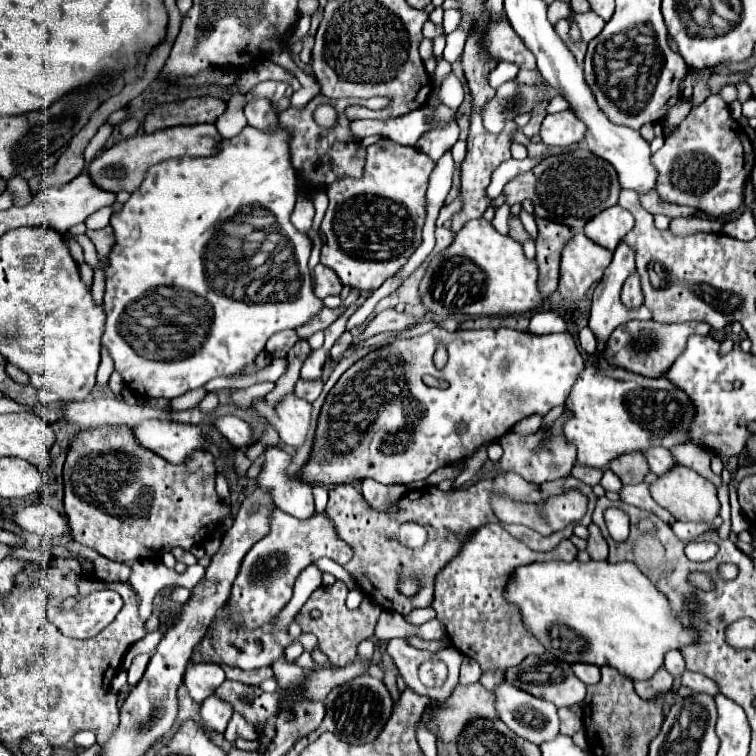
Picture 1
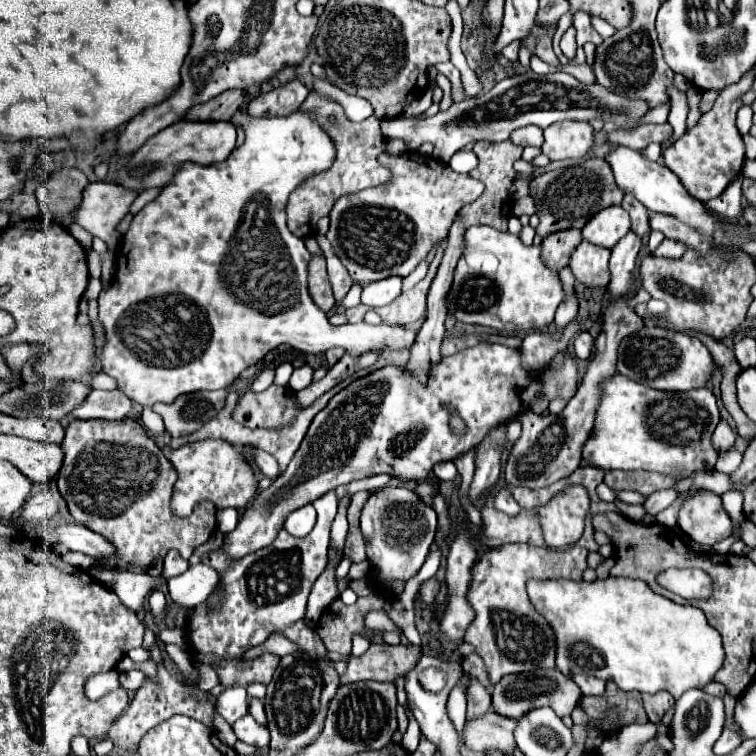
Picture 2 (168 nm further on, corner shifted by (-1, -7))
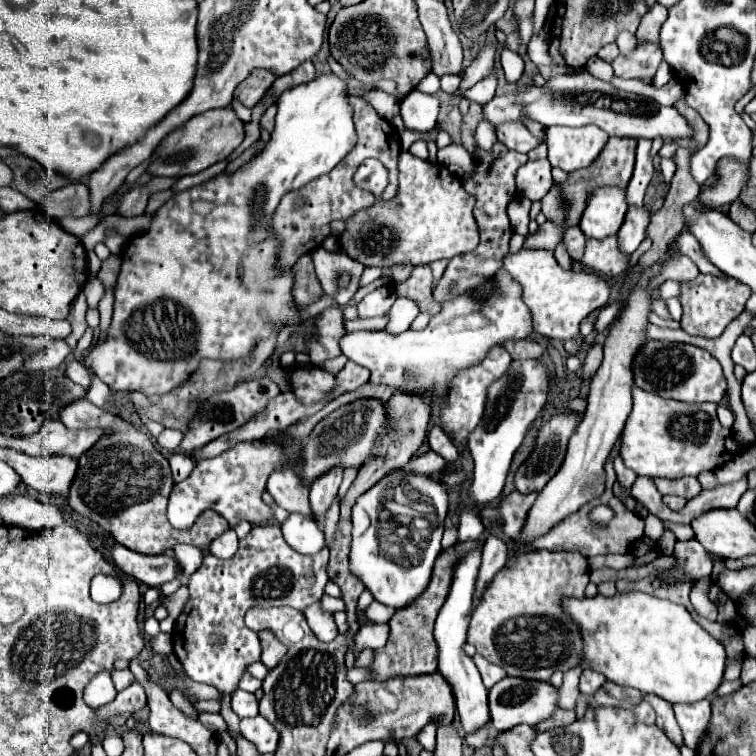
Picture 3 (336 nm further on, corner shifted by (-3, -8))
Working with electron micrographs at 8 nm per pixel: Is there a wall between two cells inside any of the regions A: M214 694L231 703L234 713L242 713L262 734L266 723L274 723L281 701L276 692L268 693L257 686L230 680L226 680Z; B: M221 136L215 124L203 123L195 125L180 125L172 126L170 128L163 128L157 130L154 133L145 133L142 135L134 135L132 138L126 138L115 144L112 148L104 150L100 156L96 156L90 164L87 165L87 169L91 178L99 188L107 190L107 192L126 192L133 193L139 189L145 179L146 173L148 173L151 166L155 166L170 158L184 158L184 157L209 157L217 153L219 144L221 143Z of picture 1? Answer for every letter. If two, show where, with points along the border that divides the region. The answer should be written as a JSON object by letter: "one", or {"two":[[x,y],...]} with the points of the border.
{"A":"one","B":"one"}

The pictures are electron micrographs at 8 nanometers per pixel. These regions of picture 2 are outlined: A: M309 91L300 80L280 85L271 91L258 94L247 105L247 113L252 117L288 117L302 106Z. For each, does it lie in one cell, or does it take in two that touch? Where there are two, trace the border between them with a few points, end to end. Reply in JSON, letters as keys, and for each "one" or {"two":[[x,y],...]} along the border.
{"A":"one"}

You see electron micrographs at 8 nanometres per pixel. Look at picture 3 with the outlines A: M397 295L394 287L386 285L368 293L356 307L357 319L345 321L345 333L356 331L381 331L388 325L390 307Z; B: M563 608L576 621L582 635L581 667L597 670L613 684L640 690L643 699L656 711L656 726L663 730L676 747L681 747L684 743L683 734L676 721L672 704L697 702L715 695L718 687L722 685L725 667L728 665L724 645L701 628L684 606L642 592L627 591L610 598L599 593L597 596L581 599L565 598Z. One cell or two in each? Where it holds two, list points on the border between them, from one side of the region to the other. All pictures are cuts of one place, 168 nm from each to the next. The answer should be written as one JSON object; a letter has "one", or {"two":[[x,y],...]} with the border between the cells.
{"A":{"two":[[386,315],[371,317],[357,319]]},"B":{"two":[[643,695],[654,693],[672,703]]}}

